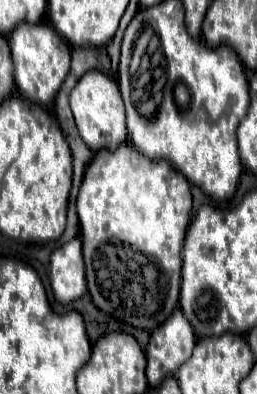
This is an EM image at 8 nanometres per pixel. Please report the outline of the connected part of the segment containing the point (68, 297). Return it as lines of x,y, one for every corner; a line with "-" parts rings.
73,238
71,242
53,250
49,280
51,280
53,296
59,304
79,300
87,292
79,238

